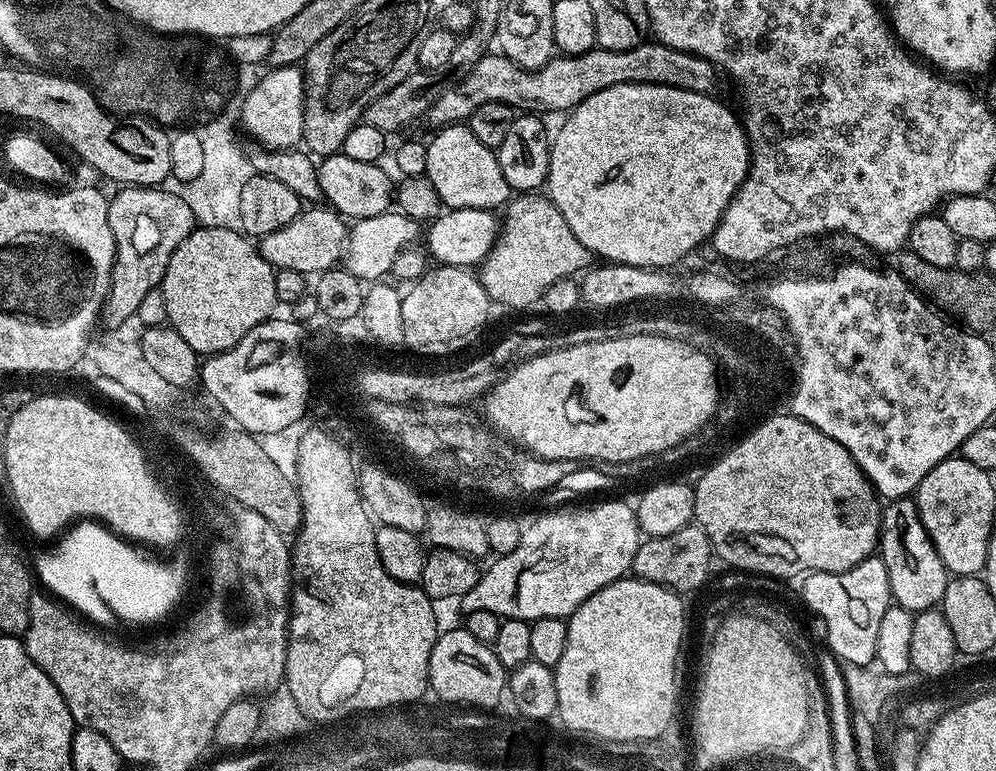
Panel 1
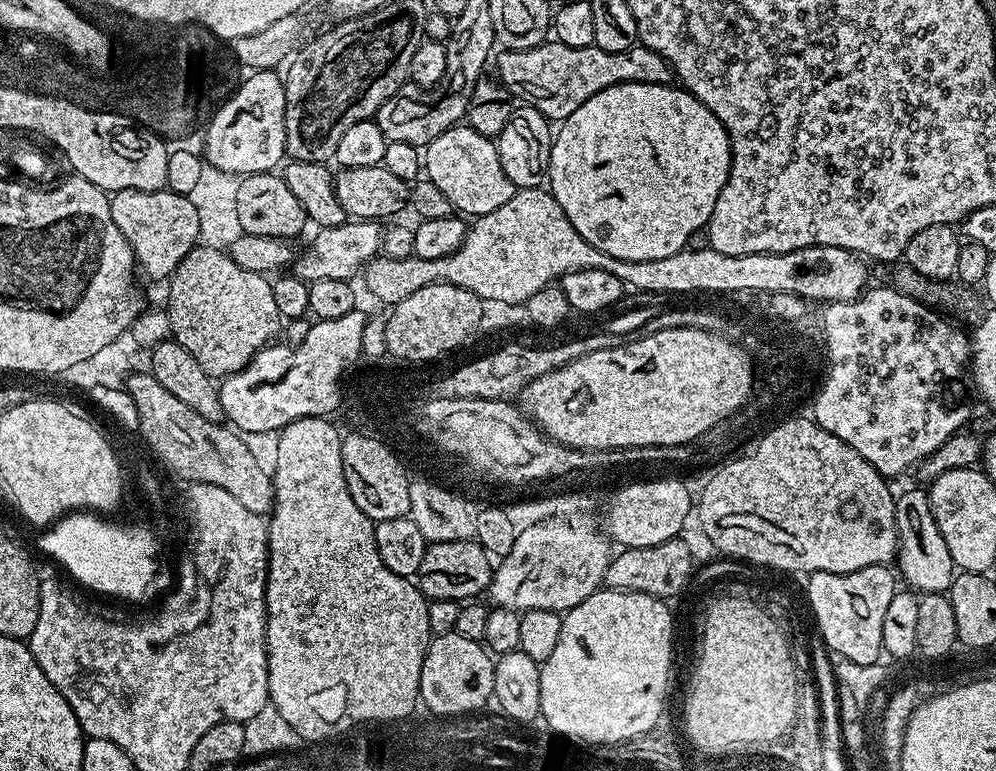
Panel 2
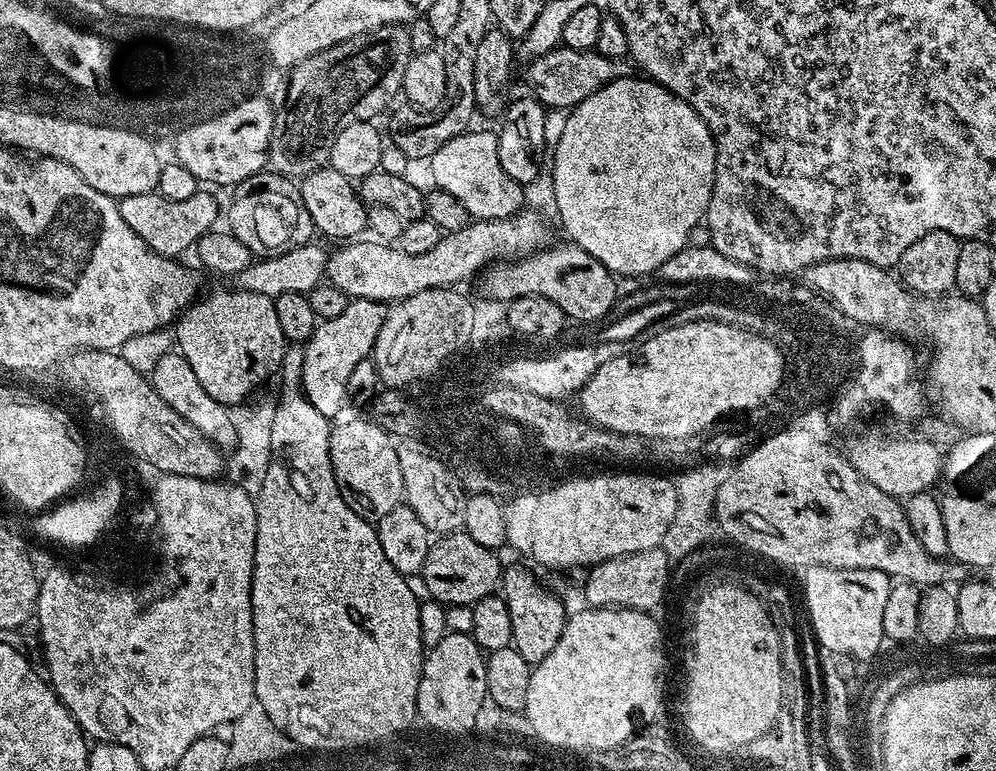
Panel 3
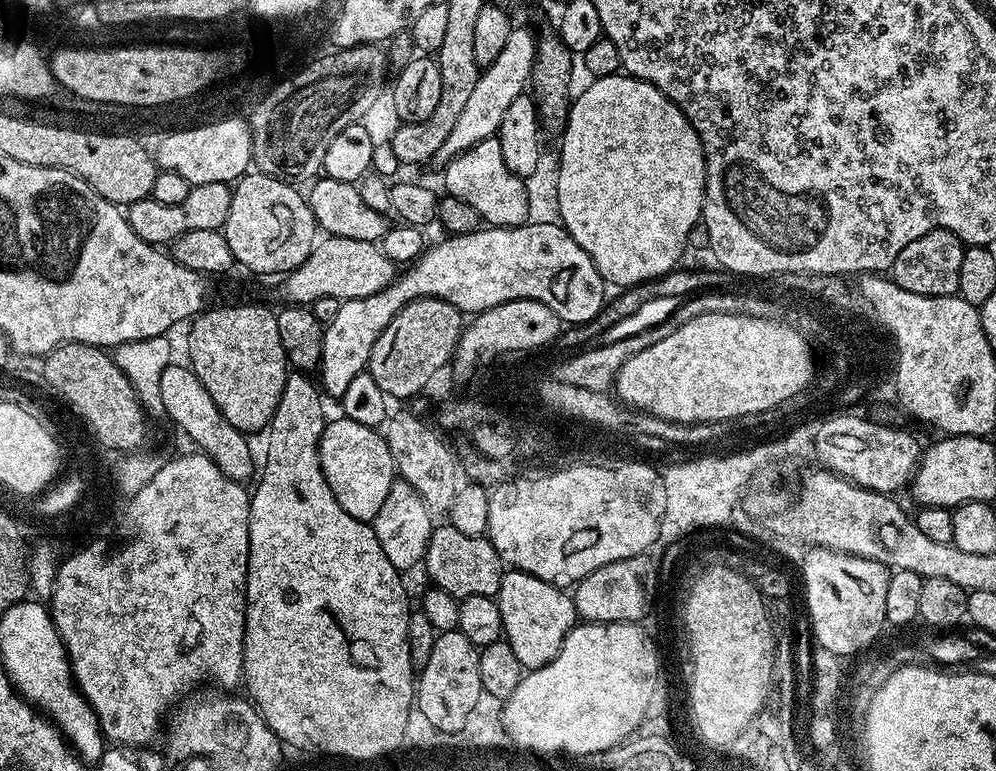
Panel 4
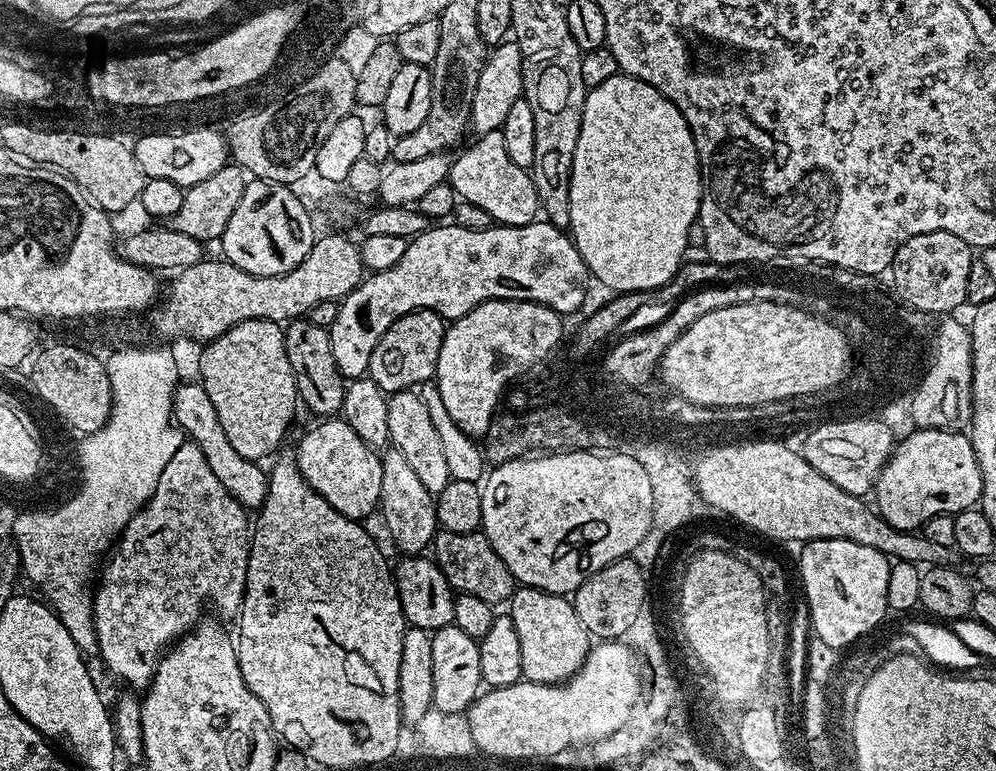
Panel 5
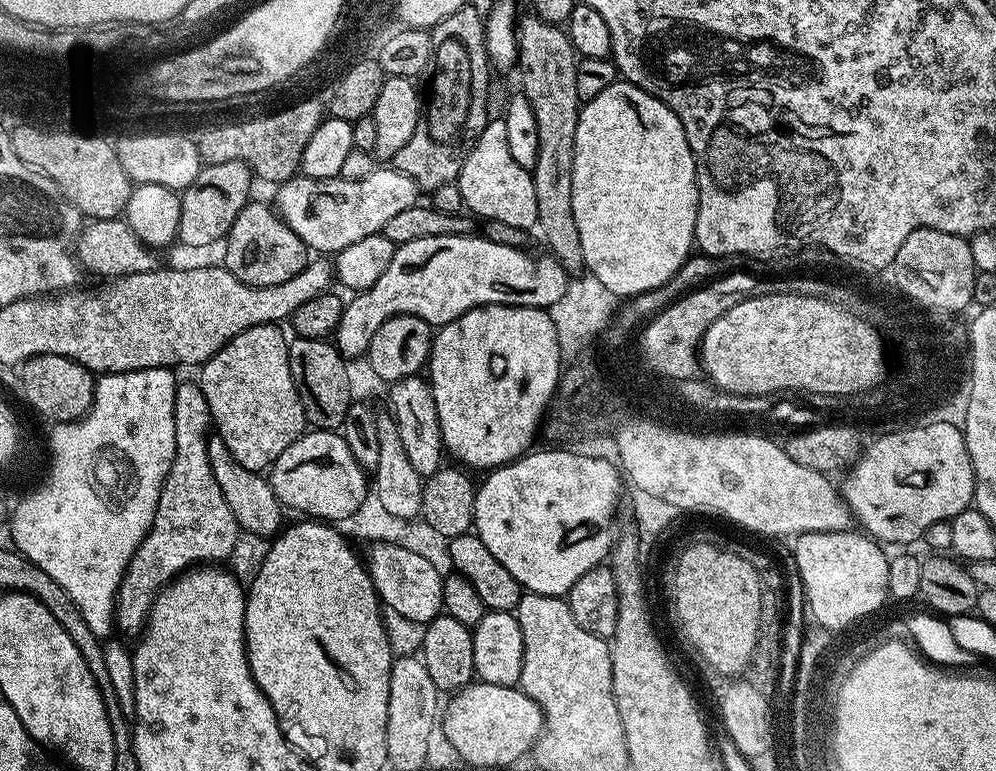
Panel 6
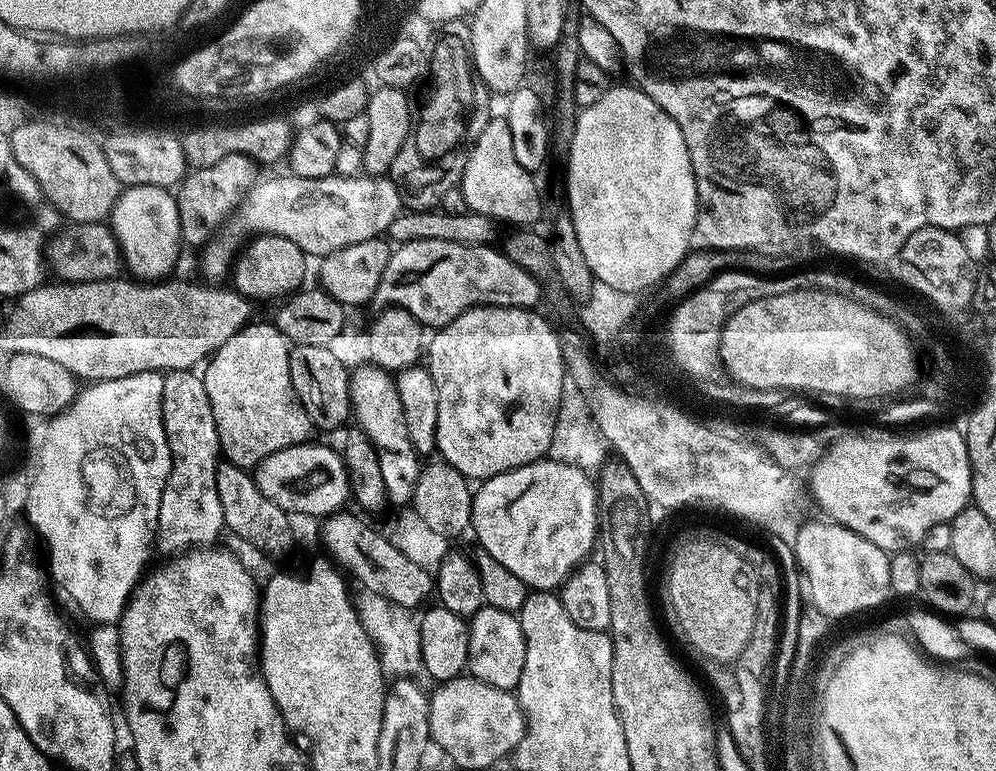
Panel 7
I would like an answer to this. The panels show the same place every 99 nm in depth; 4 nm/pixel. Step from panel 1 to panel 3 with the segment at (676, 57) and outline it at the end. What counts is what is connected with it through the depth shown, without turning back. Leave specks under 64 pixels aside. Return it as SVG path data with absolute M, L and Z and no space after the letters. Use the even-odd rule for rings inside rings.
M563 46L551 48L546 54L529 59L527 64L524 80L532 91L529 93L548 110L552 108L571 110L586 98L590 98L590 94L602 90L602 86L621 80L624 76L631 76L634 72L633 65L627 59L615 60L606 58L594 50L583 52Z

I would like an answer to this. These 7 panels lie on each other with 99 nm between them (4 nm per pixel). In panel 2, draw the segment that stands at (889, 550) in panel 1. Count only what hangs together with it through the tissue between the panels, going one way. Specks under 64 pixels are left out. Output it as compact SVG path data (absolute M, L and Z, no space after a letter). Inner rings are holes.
M922 487L912 488L895 497L896 502L896 559L900 564L899 575L909 589L920 594L929 592L947 593L952 586L954 565L950 558L950 550L946 546L946 538L938 530L934 522L932 507L928 501L928 493Z

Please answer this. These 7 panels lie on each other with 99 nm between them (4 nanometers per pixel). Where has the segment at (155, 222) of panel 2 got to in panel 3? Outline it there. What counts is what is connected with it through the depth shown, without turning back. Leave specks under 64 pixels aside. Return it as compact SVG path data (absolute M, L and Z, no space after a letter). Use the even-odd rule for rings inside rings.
M153 190L146 194L130 194L119 197L122 222L146 242L151 252L157 252L163 256L180 258L184 251L195 249L207 232L217 227L216 215L221 215L222 208L216 205L216 200L208 190L201 190L194 194L194 198L185 198L182 202L174 202L170 198L161 196L159 191Z

